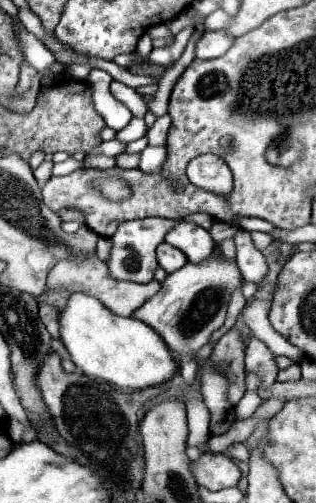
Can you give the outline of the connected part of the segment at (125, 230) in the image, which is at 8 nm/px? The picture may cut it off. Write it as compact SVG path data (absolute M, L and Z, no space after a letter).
M195 213L186 216L184 219L171 220L161 219L161 217L147 217L147 219L135 219L135 221L127 221L121 223L117 233L111 237L111 253L107 259L107 267L109 267L109 275L117 281L133 281L133 283L149 283L153 281L153 273L157 269L157 257L155 257L155 249L157 245L163 241L163 237L167 235L169 229L173 229L179 221L194 222L195 224L209 230L212 227L213 219L207 213Z

